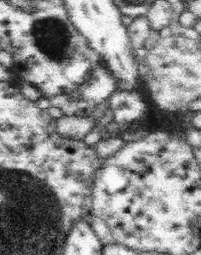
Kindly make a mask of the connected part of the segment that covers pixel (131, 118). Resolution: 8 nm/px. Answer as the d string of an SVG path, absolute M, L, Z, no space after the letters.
M115 91L109 96L107 102L113 113L113 123L132 126L146 113L147 105L139 92Z

